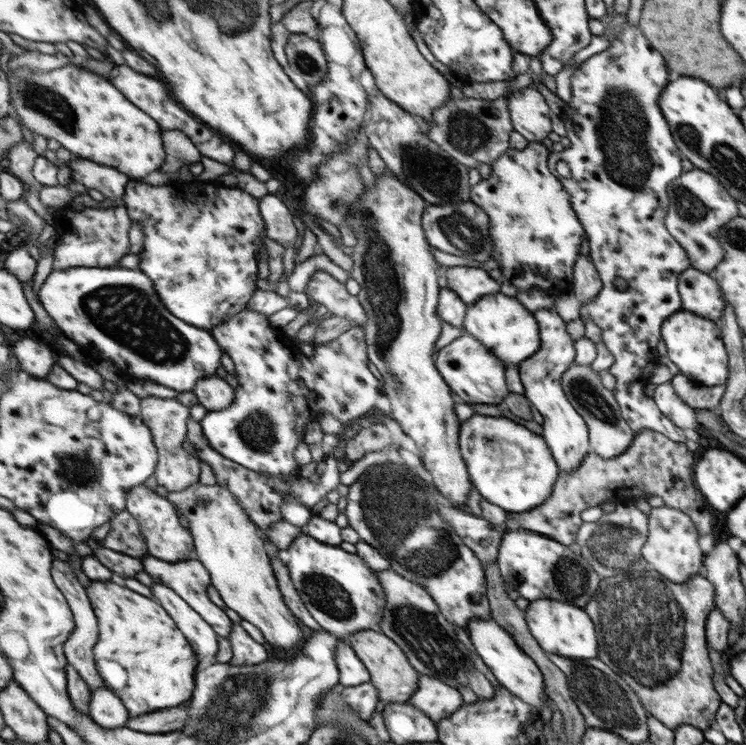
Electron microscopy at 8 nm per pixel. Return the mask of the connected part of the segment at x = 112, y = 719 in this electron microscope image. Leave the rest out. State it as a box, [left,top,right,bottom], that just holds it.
[90,685,131,728]

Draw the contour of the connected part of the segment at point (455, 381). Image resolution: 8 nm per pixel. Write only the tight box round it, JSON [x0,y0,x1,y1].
[436,332,508,405]

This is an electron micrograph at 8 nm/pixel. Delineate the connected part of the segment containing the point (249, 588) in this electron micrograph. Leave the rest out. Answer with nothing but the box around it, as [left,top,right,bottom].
[166,481,303,656]

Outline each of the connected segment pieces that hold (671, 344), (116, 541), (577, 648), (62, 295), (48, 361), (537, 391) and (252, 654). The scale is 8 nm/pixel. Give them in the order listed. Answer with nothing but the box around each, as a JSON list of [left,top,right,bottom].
[[660,310,728,387],[104,512,148,559],[524,599,597,661],[39,266,222,393],[13,337,58,379],[516,309,591,474],[227,623,267,665]]

